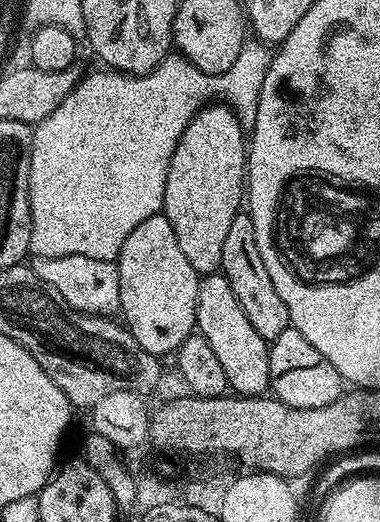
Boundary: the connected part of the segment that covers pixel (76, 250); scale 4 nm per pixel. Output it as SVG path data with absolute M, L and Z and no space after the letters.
M252 37L245 42L234 65L218 75L202 73L179 53L169 53L161 61L164 83L156 83L156 95L80 95L80 123L48 123L43 119L35 124L32 133L28 200L32 214L30 251L36 257L66 257L81 255L98 261L115 260L130 233L146 217L161 214L166 193L166 173L170 157L197 111L221 97L236 112L240 126L251 129L256 124L258 97L262 81L270 73L273 48Z

